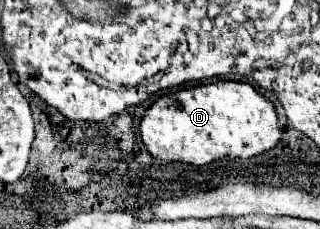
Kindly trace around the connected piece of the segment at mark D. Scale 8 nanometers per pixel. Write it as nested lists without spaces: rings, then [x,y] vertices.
[[[217,81],[163,95],[149,105],[139,129],[145,147],[155,159],[193,165],[207,165],[223,157],[247,159],[269,151],[281,139],[275,105],[243,81]]]

